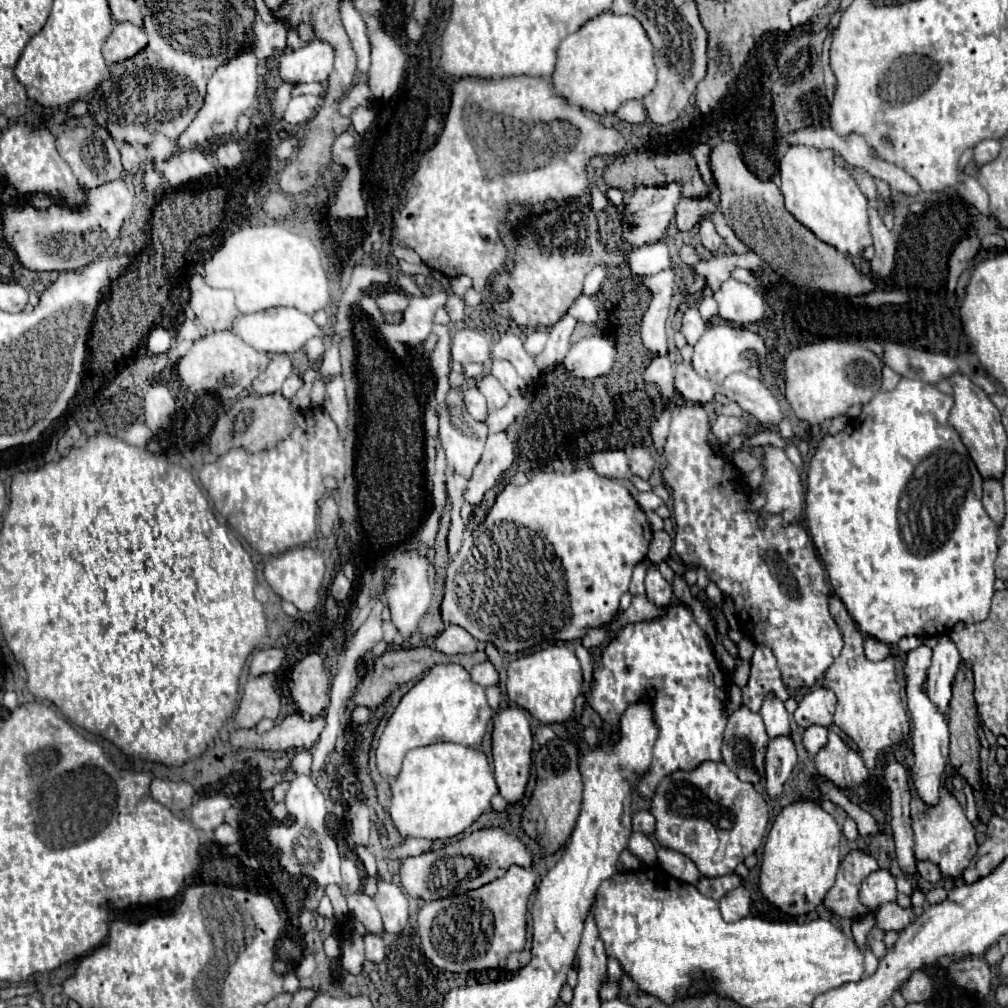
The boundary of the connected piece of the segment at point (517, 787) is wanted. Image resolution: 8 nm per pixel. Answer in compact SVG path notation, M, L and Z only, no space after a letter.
M510 706L500 710L494 718L494 730L492 730L492 760L494 760L494 778L498 784L500 794L508 802L518 802L524 796L524 788L530 774L530 754L532 754L532 734L530 724L522 708Z

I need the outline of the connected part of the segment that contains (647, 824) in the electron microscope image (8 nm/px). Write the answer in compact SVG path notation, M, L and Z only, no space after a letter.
M646 810L636 812L634 818L632 818L632 830L634 830L634 832L642 832L642 834L650 836L650 834L654 834L654 826L656 826L656 820L654 820L654 816L652 816L650 812L646 812Z

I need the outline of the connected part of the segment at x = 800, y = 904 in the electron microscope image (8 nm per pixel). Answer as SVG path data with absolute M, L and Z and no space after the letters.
M798 798L790 802L774 820L762 856L760 890L782 912L800 916L814 912L826 892L834 886L836 872L840 866L840 834L842 828L828 814L820 802L810 798Z

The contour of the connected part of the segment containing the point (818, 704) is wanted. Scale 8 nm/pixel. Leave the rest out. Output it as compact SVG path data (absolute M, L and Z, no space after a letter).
M818 688L802 698L798 708L794 710L794 720L798 726L830 726L836 708L836 696L832 690Z

